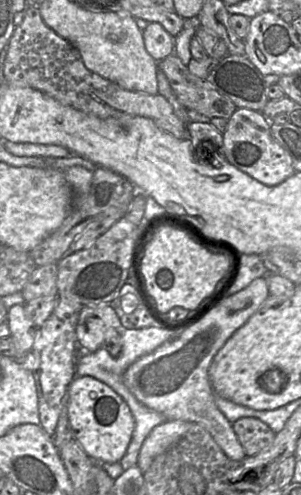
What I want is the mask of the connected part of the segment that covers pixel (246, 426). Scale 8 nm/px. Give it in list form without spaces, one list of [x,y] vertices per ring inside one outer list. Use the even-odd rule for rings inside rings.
[[[243,417],[232,423],[246,456],[254,456],[271,445],[276,434],[263,421],[254,417]]]

